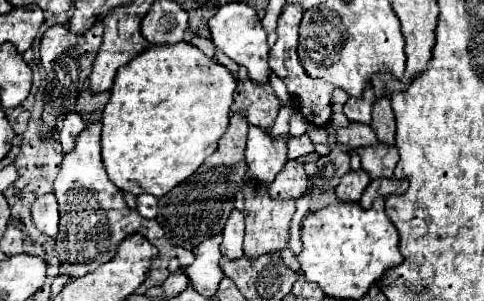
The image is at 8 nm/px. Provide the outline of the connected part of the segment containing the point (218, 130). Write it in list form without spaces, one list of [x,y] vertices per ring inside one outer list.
[[[187,42],[151,46],[135,56],[117,72],[111,98],[103,112],[101,146],[109,180],[123,192],[131,192],[135,196],[153,194],[157,198],[187,180],[205,162],[205,158],[217,150],[217,142],[229,124],[229,108],[235,86],[237,82],[227,68],[209,60],[199,48]]]

